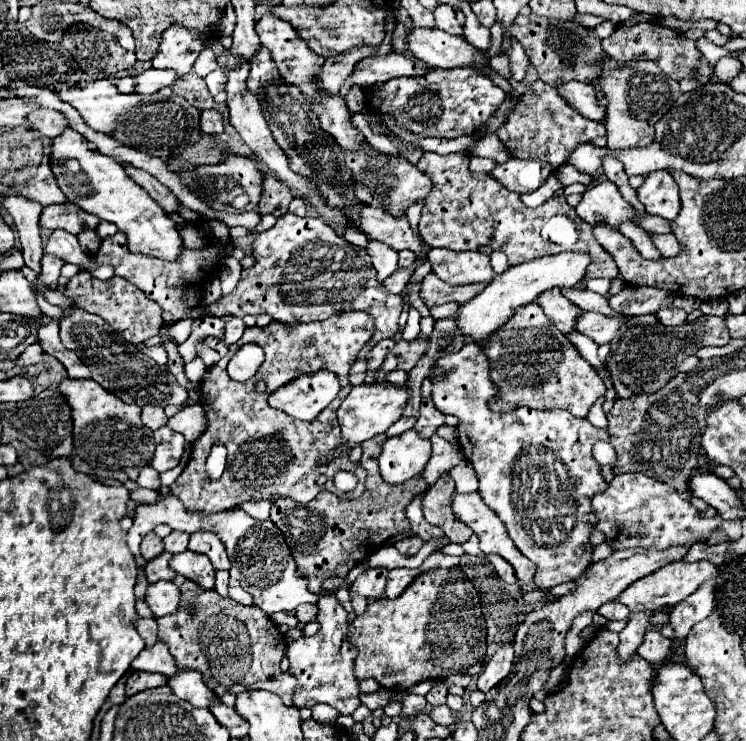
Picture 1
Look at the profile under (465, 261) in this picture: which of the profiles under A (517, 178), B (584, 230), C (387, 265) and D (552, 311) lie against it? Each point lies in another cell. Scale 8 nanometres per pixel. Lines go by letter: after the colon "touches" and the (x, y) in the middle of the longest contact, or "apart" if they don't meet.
A: apart
B: touches (454, 250)
C: apart
D: apart

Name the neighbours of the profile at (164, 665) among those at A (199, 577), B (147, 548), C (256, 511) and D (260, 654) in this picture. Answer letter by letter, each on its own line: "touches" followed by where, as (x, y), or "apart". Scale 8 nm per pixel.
A: apart
B: apart
C: apart
D: touches (169, 651)

